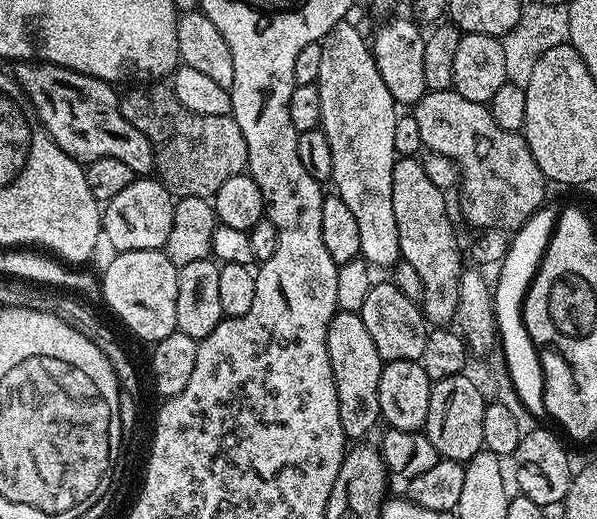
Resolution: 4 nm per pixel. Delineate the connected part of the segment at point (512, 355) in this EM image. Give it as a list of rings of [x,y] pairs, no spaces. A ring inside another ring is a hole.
[[[543,205],[534,215],[512,236],[513,239],[501,259],[502,273],[492,292],[493,308],[497,314],[497,333],[499,336],[499,351],[501,349],[503,364],[509,371],[511,382],[518,393],[518,399],[531,416],[546,414],[545,409],[545,378],[541,372],[541,362],[537,356],[535,345],[525,328],[523,308],[525,295],[537,274],[537,266],[545,255],[553,229],[557,226],[558,208]]]

